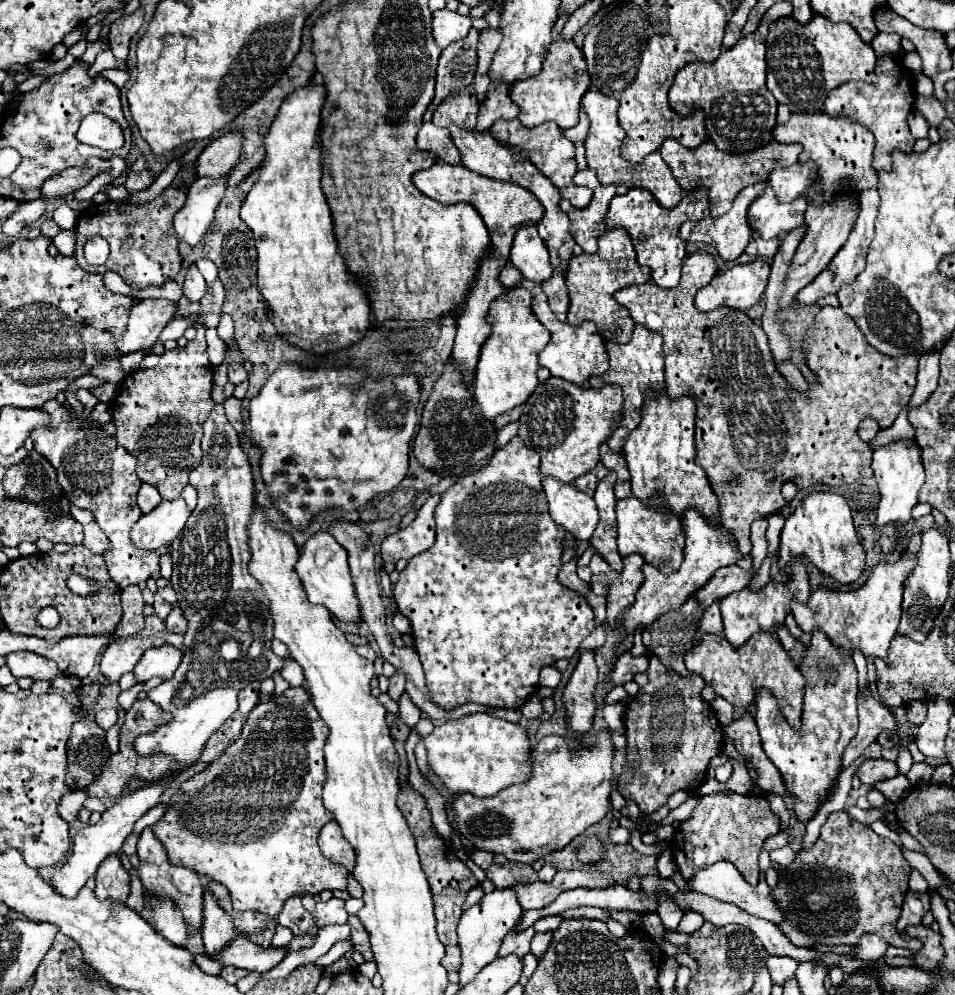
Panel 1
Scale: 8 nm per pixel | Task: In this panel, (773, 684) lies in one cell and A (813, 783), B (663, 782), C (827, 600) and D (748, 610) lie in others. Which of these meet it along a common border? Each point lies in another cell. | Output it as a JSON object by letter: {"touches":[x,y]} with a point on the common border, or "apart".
{"A":{"touches":[777,701]},"B":{"touches":[700,677]},"C":"apart","D":{"touches":[747,639]}}

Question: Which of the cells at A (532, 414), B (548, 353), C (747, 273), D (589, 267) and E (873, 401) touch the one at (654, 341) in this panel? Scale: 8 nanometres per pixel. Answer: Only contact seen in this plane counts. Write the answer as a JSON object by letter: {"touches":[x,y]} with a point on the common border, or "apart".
{"A":{"touches":[621,407]},"B":{"touches":[607,367]},"C":"apart","D":{"touches":[627,339]},"E":{"touches":[663,357]}}

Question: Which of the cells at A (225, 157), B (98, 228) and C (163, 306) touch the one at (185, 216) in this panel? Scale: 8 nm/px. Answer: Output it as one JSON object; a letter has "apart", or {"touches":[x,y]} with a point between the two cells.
{"A":{"touches":[211,178]},"B":{"touches":[174,216]},"C":"apart"}

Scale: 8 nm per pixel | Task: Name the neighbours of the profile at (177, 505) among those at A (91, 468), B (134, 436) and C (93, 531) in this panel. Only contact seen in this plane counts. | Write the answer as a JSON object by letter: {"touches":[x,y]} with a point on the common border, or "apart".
{"A":{"touches":[133,541]},"B":{"touches":[172,498]},"C":"apart"}

